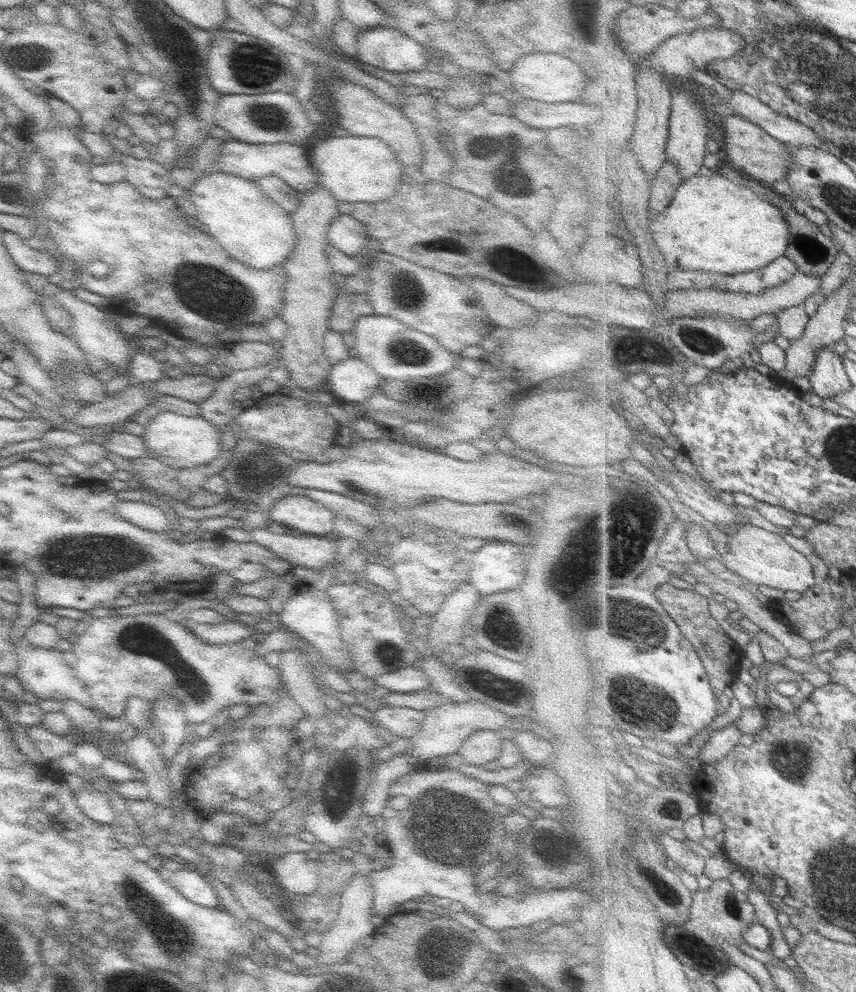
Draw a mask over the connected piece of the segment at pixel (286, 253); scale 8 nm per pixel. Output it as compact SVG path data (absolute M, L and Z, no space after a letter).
M214 172L201 177L188 190L186 204L198 212L198 222L202 223L207 234L218 240L218 244L238 262L266 270L276 264L284 264L296 246L296 232L291 214L280 208L274 200L255 184L240 176Z

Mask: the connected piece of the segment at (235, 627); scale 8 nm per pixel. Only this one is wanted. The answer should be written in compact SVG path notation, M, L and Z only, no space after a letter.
M182 620L185 622L187 628L198 636L205 644L211 646L222 646L224 644L240 643L248 639L252 634L256 633L255 626L246 626L246 624L238 624L232 620L225 620L225 622L218 622L217 624L202 625L198 622Z

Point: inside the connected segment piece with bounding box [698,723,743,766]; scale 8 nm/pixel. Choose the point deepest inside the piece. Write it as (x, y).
(723, 742)

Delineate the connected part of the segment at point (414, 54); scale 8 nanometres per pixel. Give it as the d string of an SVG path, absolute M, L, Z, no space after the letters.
M392 23L364 30L358 40L357 59L393 73L426 69L428 51Z

